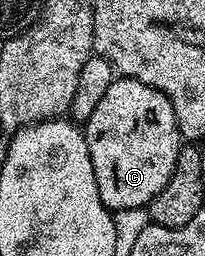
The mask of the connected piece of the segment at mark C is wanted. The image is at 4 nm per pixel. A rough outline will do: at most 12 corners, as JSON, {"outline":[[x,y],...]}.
{"outline":[[112,78],[85,134],[101,201],[147,207],[177,165],[173,105]]}

